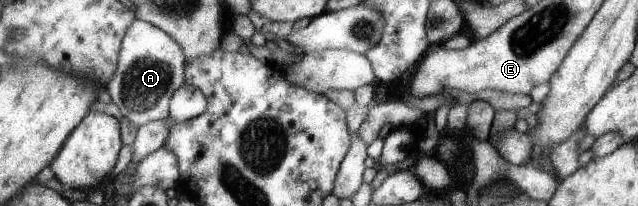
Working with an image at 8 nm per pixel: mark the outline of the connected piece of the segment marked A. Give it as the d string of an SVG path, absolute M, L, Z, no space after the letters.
M135 19L120 47L116 72L107 84L112 103L117 105L123 117L139 127L165 119L170 114L170 100L174 92L187 80L186 61L182 45L170 33L147 21Z

